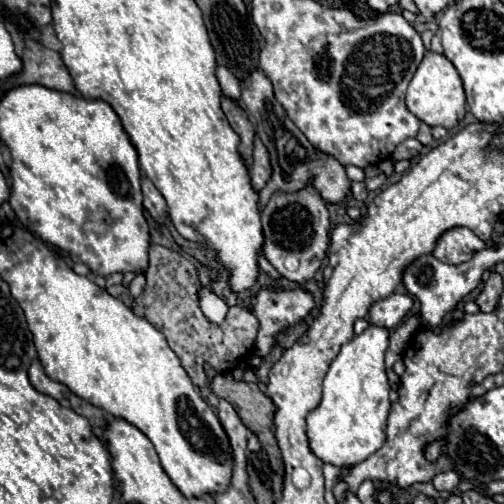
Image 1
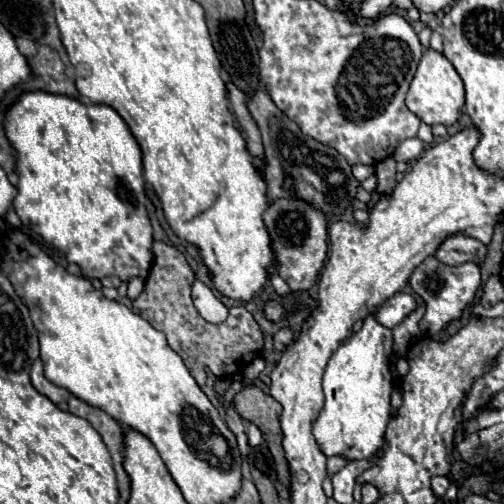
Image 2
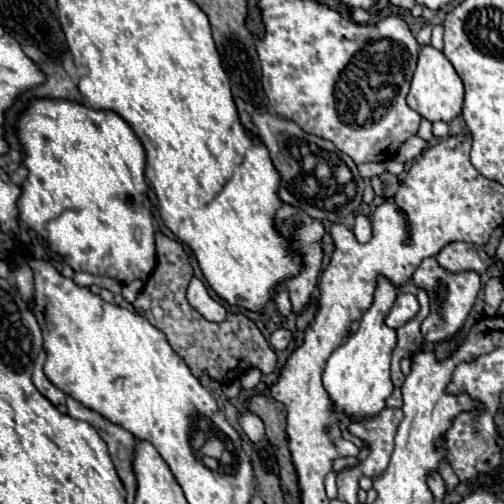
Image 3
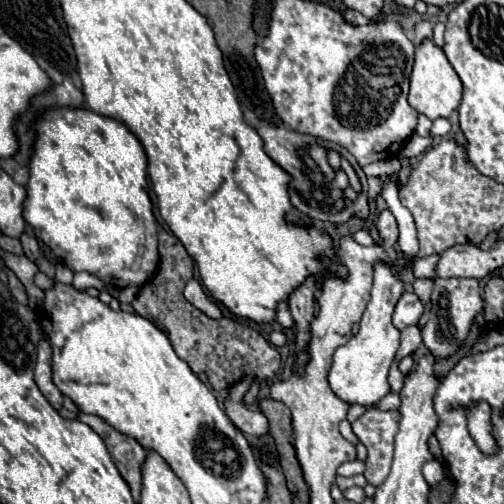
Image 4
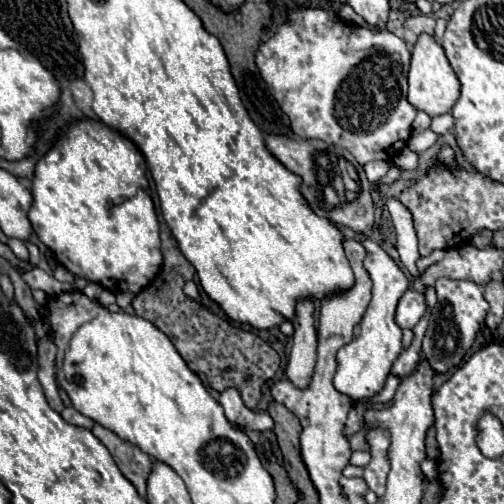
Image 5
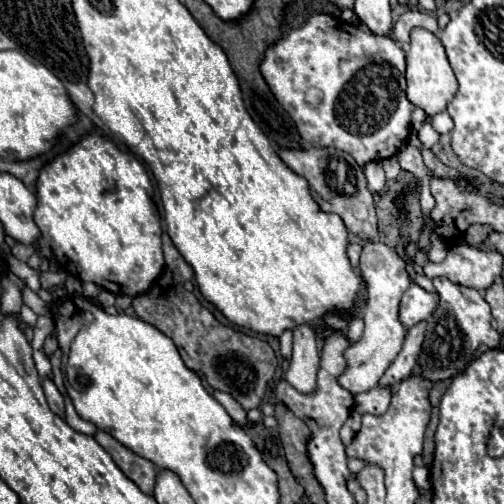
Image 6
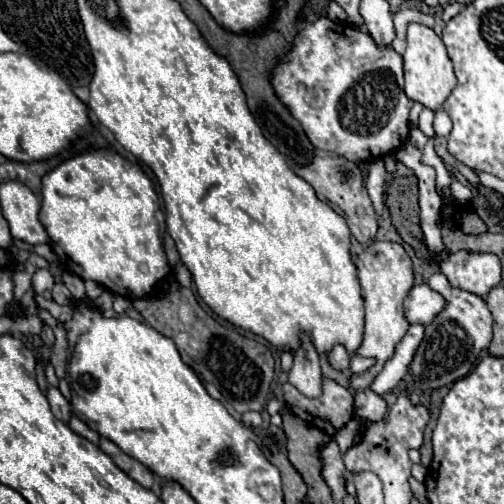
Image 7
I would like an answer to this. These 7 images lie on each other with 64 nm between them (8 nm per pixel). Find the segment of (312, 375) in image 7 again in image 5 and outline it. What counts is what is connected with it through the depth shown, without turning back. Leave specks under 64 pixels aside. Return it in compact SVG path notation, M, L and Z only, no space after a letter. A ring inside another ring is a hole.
M312 302L298 304L296 318L292 324L294 324L294 336L292 336L292 350L290 350L290 362L286 368L286 376L296 388L306 388L314 374L316 344L318 344L316 330L314 330Z

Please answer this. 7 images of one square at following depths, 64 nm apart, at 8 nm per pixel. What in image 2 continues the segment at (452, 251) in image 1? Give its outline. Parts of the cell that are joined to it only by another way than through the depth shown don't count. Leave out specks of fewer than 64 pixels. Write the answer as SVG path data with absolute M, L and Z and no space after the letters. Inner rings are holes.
M454 234L440 244L436 258L446 266L460 266L466 262L476 262L482 266L486 258L486 246L480 240L472 240L470 236Z

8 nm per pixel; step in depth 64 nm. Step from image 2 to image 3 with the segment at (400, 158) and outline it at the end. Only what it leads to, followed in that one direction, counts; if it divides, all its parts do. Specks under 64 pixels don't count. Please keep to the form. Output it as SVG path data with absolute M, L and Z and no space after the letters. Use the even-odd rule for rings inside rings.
M410 136L410 138L400 146L400 150L398 150L398 154L396 154L396 160L398 160L398 162L414 160L414 158L418 158L418 156L426 150L426 146L428 146L428 142L424 142L420 136Z

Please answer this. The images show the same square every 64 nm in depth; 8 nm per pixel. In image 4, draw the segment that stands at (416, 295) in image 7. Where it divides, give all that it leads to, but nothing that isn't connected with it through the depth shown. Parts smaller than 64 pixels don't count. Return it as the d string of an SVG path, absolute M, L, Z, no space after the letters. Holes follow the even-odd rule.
M404 292L402 298L396 304L394 314L392 314L392 324L398 330L402 330L406 326L412 326L412 324L416 324L420 320L422 310L424 310L422 300L414 292Z

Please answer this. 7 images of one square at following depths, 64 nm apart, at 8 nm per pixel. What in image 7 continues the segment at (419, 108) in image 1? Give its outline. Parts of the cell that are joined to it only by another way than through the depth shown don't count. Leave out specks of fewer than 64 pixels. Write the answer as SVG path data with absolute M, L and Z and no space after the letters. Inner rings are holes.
M408 24L408 32L406 32L406 52L402 56L404 60L404 78L406 78L406 86L404 92L410 100L424 104L430 110L438 110L444 100L448 98L448 92L452 92L452 88L456 86L456 76L452 70L452 62L446 54L446 46L442 42L442 38L428 26L422 24Z

